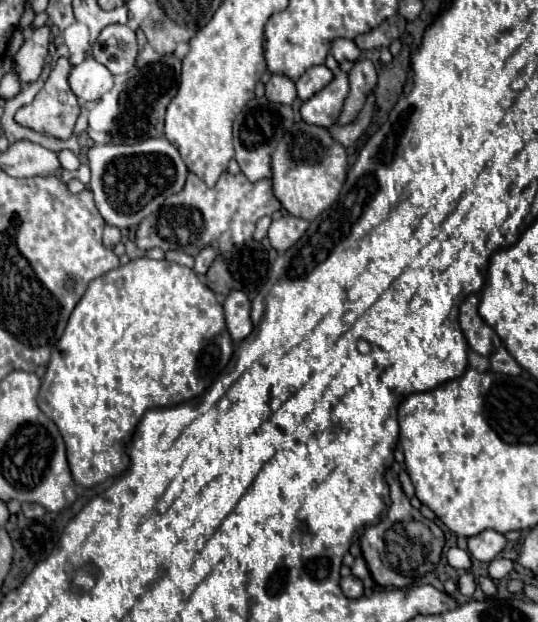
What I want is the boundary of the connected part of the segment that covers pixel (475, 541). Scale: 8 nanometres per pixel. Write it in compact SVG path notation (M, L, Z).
M486 529L476 537L468 539L468 551L472 555L472 559L478 561L494 561L506 547L506 537L494 529Z

